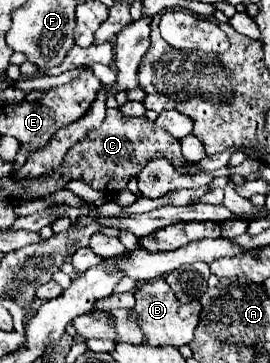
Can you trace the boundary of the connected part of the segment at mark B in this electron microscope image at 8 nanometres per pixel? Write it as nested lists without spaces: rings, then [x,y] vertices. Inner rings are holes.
[[[164,278],[154,282],[136,282],[134,298],[136,298],[134,304],[136,324],[142,328],[150,346],[182,346],[194,338],[194,330],[198,326],[202,310],[198,300],[192,300],[188,304],[180,302]]]

